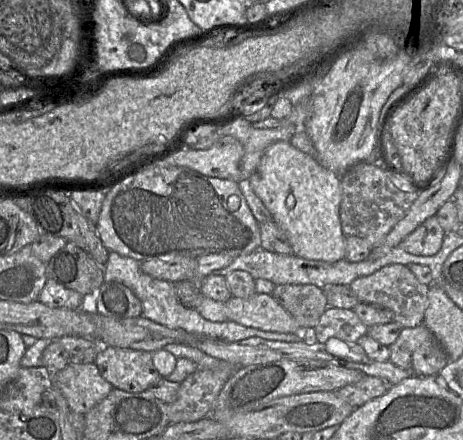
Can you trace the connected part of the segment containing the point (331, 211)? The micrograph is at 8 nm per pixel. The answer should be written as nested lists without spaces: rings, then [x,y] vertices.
[[[277,141],[264,151],[250,176],[254,192],[285,232],[293,254],[304,259],[336,262],[345,259],[346,236],[340,221],[340,175],[321,165],[289,141]]]

